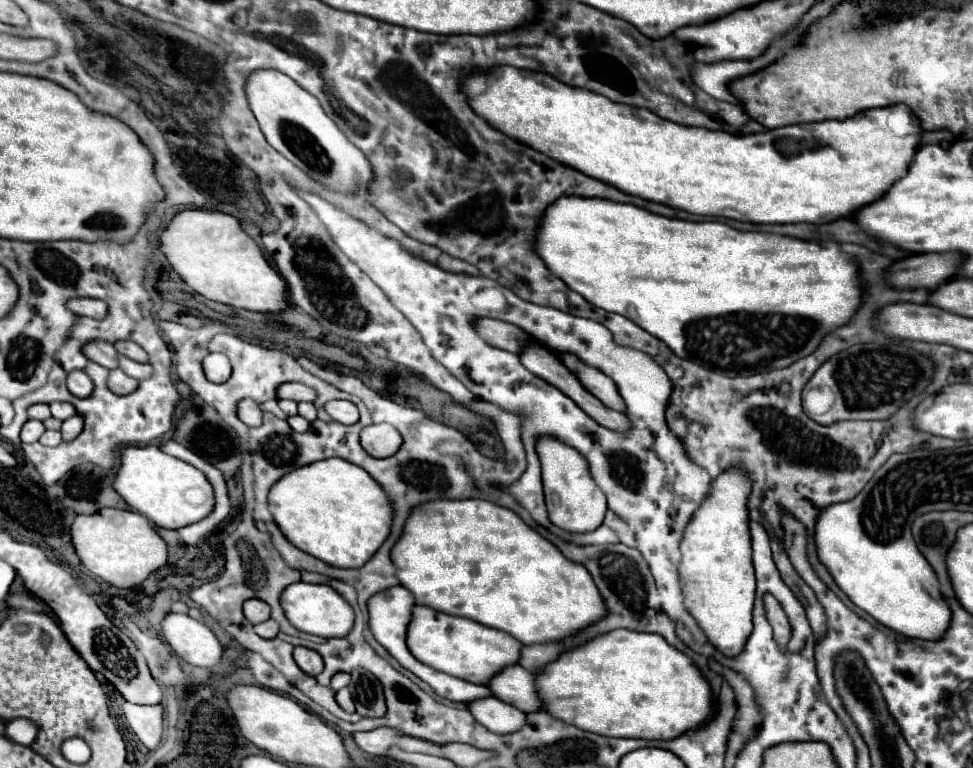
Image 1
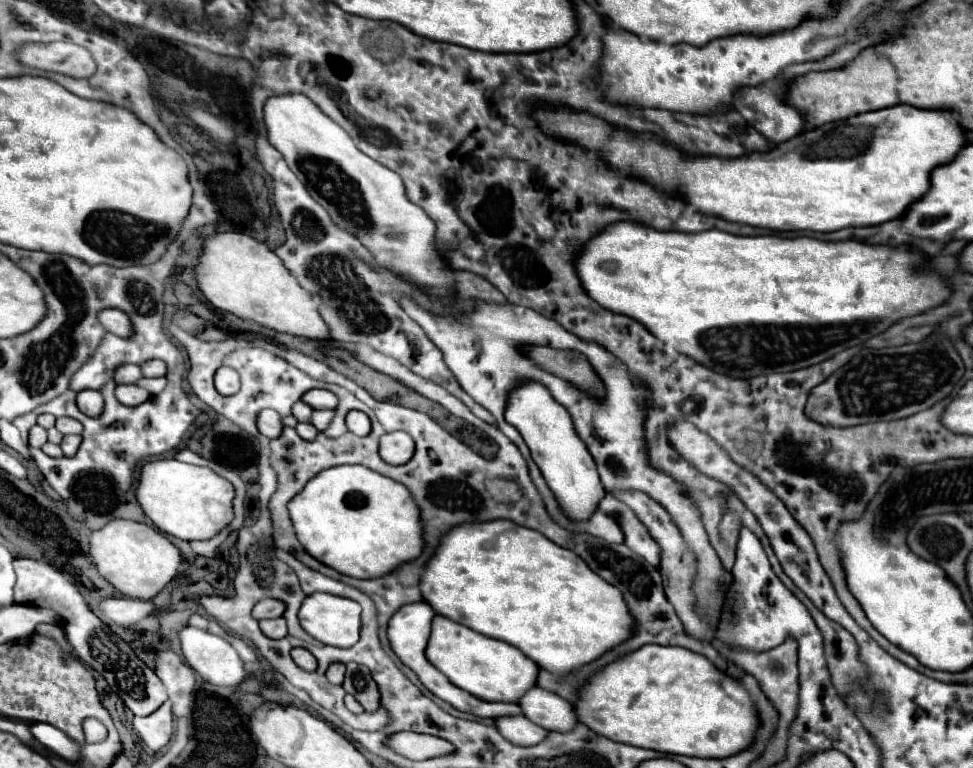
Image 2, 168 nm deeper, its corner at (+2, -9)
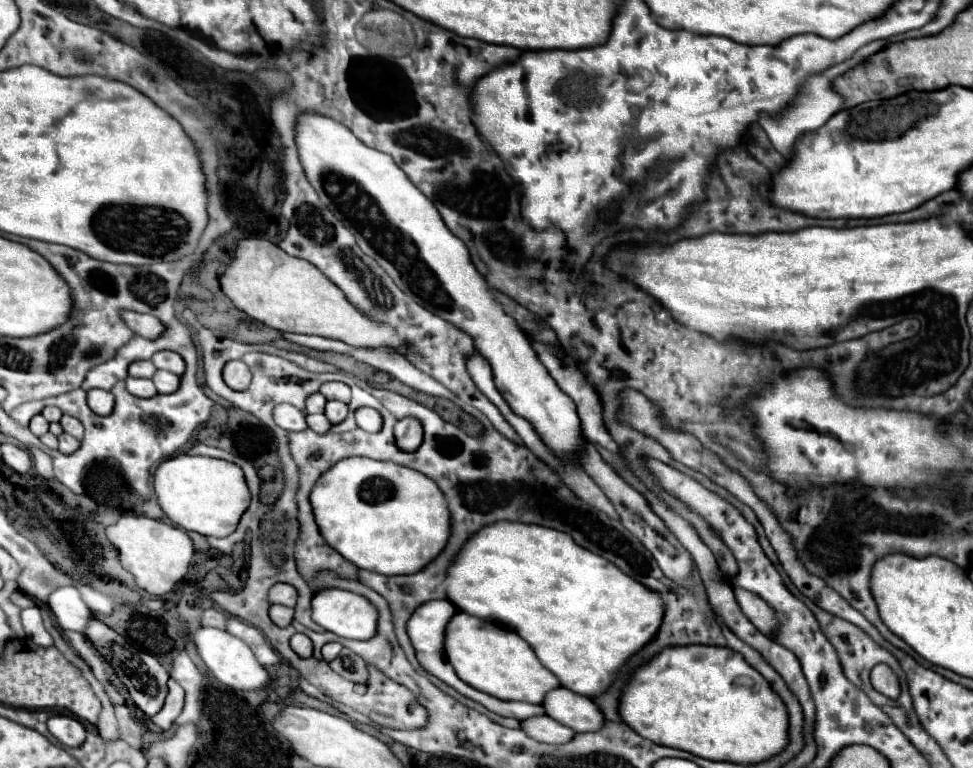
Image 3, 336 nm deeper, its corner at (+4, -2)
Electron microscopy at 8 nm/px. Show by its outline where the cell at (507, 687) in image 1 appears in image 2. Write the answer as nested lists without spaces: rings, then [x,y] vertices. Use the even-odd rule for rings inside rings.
[[[539,686],[527,690],[527,694],[517,704],[523,710],[525,718],[535,722],[537,726],[543,726],[549,732],[551,730],[569,732],[577,726],[577,718],[571,702]]]

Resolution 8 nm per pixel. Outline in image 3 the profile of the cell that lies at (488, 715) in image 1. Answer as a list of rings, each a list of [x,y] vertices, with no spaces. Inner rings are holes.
[[[541,715],[541,717],[531,717],[527,721],[523,721],[523,729],[527,731],[529,737],[535,737],[537,741],[543,743],[553,743],[553,745],[561,745],[561,743],[569,743],[569,739],[573,739],[573,731],[561,723],[557,723],[555,719]]]

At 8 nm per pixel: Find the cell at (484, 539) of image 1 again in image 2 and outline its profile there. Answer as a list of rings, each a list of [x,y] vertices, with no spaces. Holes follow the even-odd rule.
[[[511,520],[465,522],[465,526],[455,526],[455,530],[443,534],[439,546],[423,568],[419,590],[423,600],[437,614],[517,646],[537,662],[537,666],[559,676],[599,658],[605,650],[629,638],[633,630],[633,618],[615,586],[589,570],[575,552],[553,544],[537,530],[521,528]]]

